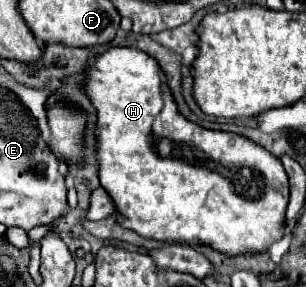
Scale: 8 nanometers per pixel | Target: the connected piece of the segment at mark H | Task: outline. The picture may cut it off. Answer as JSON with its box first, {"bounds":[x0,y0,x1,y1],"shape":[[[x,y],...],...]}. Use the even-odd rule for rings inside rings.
{"bounds":[83,46,289,256],"shape":[[[117,46],[109,48],[103,54],[97,54],[87,60],[85,66],[85,80],[83,80],[83,92],[89,96],[97,122],[95,122],[95,138],[97,138],[97,166],[99,166],[99,182],[105,188],[105,192],[111,196],[115,208],[117,208],[117,222],[127,228],[137,232],[143,238],[153,238],[153,240],[175,240],[175,242],[195,242],[195,244],[207,244],[219,252],[225,252],[229,256],[243,254],[243,252],[265,252],[273,242],[281,240],[285,234],[285,208],[287,208],[287,198],[289,198],[289,182],[287,182],[287,172],[283,170],[283,164],[279,158],[275,158],[271,152],[261,148],[255,142],[249,142],[247,138],[231,132],[215,132],[201,128],[187,118],[183,118],[177,112],[177,106],[173,102],[173,96],[169,88],[165,86],[165,74],[159,68],[159,64],[145,54],[143,50],[135,46]],[[185,150],[191,152],[191,156],[185,154]]]}

